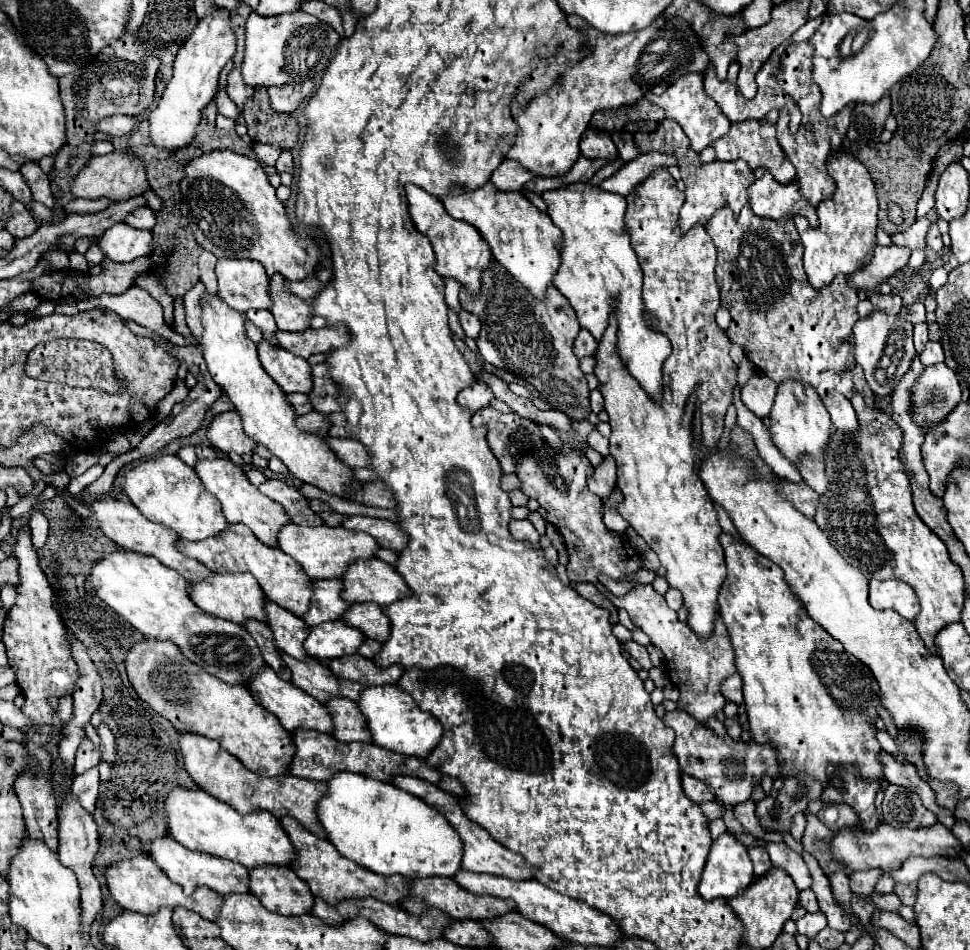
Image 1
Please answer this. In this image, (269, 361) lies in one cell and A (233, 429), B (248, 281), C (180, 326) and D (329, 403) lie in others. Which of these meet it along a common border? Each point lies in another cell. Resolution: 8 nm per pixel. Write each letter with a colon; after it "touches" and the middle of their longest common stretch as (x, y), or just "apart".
A: apart
B: apart
C: apart
D: touches (311, 381)

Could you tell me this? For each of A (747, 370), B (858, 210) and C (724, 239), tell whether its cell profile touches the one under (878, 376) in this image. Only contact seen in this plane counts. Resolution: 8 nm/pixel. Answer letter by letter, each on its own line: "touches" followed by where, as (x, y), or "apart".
A: apart
B: apart
C: touches (851, 352)

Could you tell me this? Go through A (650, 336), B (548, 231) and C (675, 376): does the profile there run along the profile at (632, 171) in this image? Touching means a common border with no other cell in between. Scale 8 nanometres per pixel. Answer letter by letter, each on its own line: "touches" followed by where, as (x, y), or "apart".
A: touches (611, 191)
B: apart
C: touches (645, 180)

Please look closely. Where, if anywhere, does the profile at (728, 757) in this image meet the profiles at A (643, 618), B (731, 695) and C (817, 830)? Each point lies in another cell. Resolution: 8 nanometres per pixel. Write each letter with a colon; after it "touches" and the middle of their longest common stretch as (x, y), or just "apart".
A: touches (691, 716)
B: apart
C: apart

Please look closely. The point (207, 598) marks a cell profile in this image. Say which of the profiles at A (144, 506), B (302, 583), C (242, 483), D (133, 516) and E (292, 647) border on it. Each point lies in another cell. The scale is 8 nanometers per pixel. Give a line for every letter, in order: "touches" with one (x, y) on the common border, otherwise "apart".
A: apart
B: touches (249, 573)
C: apart
D: touches (200, 579)
E: touches (264, 610)

